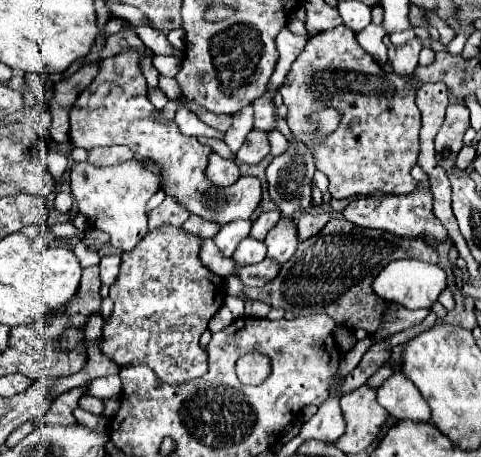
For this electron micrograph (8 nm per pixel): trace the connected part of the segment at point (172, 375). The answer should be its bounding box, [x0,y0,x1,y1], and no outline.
[99,226,227,386]

